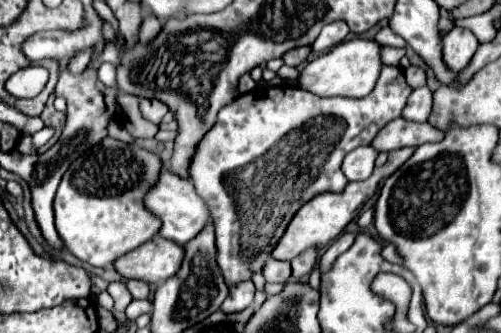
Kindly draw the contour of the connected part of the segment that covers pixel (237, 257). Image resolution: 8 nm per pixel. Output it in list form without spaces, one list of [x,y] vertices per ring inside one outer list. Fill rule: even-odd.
[[[383,65],[375,89],[367,97],[315,97],[299,87],[255,87],[253,91],[239,95],[231,105],[223,107],[217,115],[217,123],[203,137],[191,163],[191,181],[195,191],[211,209],[215,235],[217,235],[217,263],[227,285],[251,279],[253,273],[261,273],[265,261],[271,257],[273,247],[285,233],[291,217],[311,197],[323,191],[339,193],[345,189],[347,179],[341,173],[343,157],[359,147],[369,145],[377,131],[389,121],[397,119],[407,105],[411,87],[403,77],[401,67]]]

